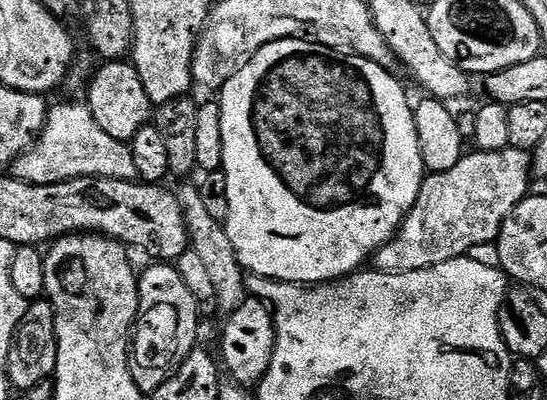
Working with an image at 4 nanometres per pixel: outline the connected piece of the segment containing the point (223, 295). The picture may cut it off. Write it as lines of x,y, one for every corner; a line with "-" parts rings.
182,184
177,187
176,193
178,196
178,203
180,208
184,212
184,220
186,221
186,231
190,237
189,249
194,253
197,258
204,260
204,264
207,265
209,275
212,276
212,288
216,288
216,300
214,305
217,313
222,316
229,316
238,311
241,306
246,302
248,297
248,274
243,270
242,262
236,256
236,248
232,248
232,240
228,240
228,232
225,225
218,222
208,213
204,205
204,199
201,198
198,186
192,184
192,186
186,186
190,184

